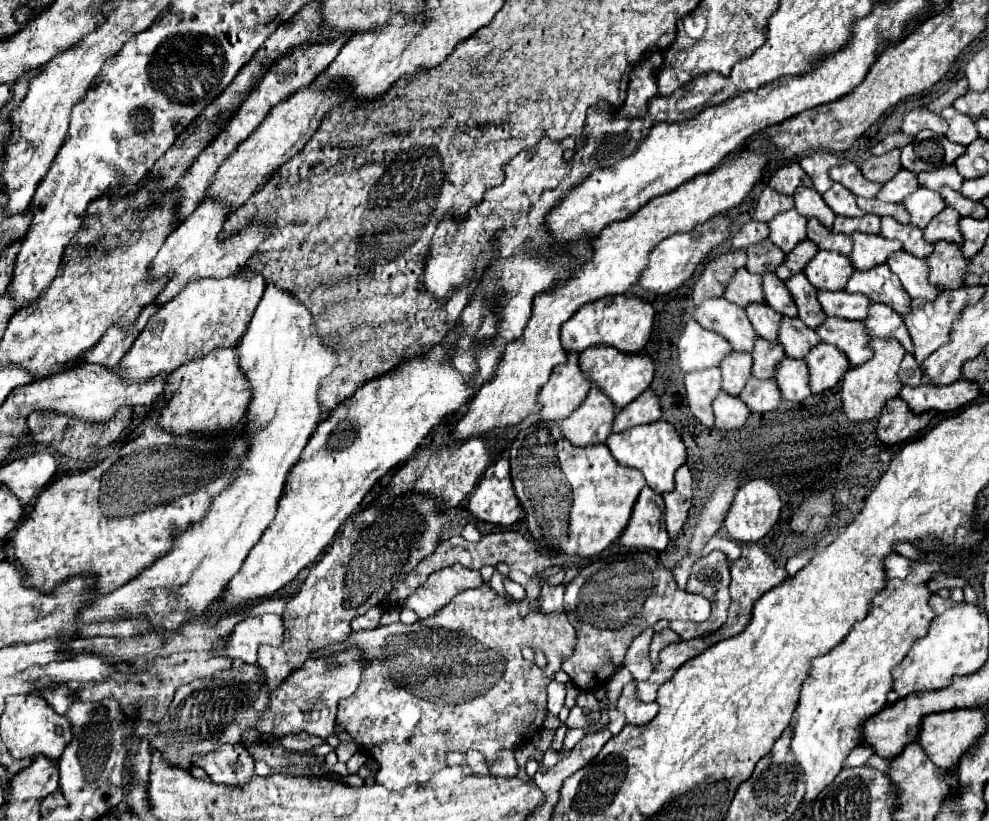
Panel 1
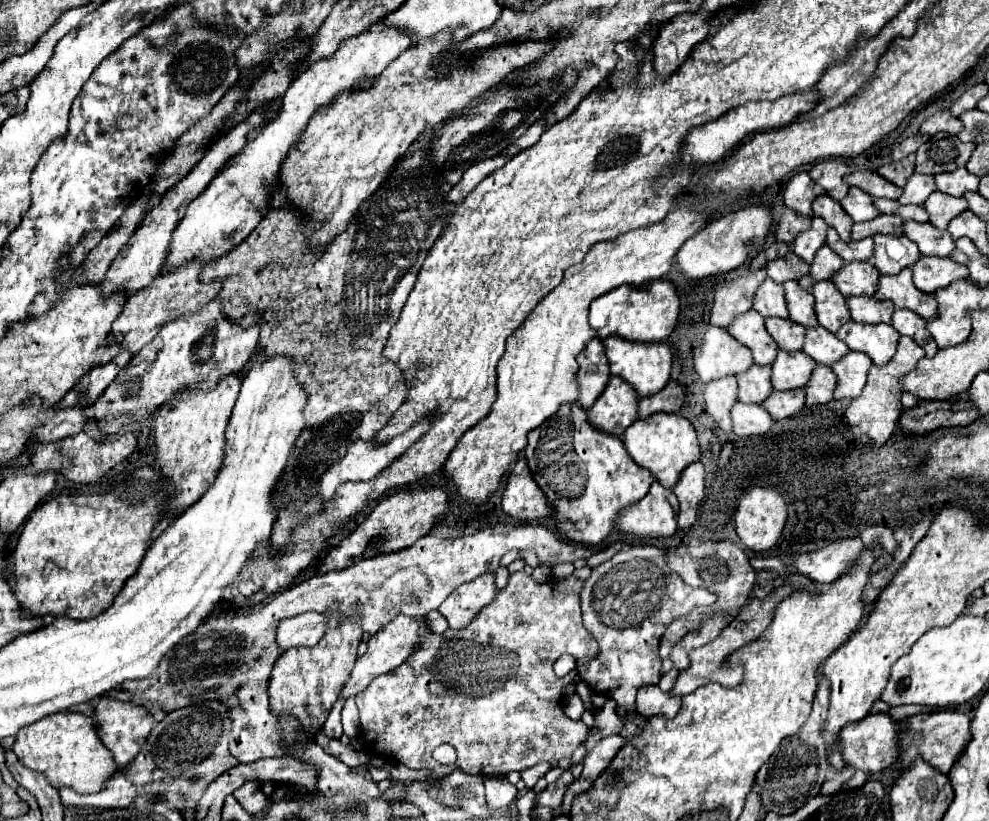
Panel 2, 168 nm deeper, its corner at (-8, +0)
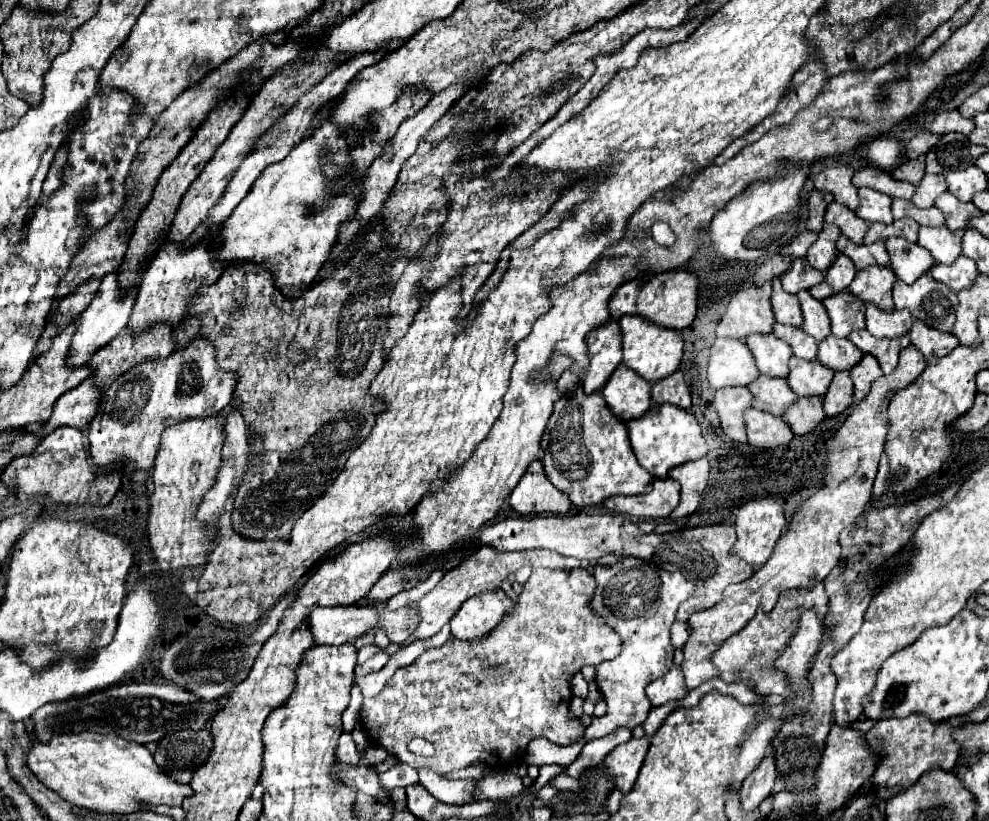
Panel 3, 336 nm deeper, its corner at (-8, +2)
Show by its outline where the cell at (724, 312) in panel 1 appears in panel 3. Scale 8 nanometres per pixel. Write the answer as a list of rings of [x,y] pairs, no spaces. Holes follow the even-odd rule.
[[[750,335],[746,339],[748,349],[756,359],[756,367],[762,375],[768,377],[788,377],[788,361],[792,357],[792,349],[788,343],[774,335]]]

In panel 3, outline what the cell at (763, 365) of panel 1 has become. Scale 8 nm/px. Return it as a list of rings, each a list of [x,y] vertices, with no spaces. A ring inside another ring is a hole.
[[[790,359],[790,375],[788,385],[798,397],[824,397],[828,391],[828,383],[832,383],[834,371],[820,365],[818,361],[804,361],[804,359]]]

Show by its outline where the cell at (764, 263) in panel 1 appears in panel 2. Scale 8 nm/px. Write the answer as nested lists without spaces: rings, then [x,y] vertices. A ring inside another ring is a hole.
[[[792,251],[780,259],[774,259],[774,261],[768,261],[766,265],[766,273],[772,281],[776,283],[782,283],[782,281],[788,281],[788,279],[800,279],[802,275],[808,273],[808,263],[802,261],[800,257],[796,257]]]

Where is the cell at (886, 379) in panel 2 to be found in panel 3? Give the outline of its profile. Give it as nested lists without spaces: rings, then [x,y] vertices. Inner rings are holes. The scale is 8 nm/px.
[[[910,345],[900,351],[900,361],[896,369],[890,375],[882,375],[872,383],[872,389],[866,395],[866,399],[854,407],[844,425],[837,430],[832,439],[828,440],[828,456],[824,465],[826,471],[822,477],[824,487],[798,507],[788,525],[788,531],[778,539],[772,557],[760,569],[756,569],[750,579],[738,585],[728,585],[728,589],[724,589],[722,593],[722,599],[714,607],[698,611],[690,617],[692,633],[684,645],[682,661],[682,673],[688,691],[700,687],[710,679],[720,677],[716,665],[710,663],[716,647],[720,647],[720,643],[724,643],[724,639],[732,637],[736,631],[744,629],[758,609],[772,611],[780,591],[814,587],[816,583],[824,581],[828,573],[836,567],[842,553],[842,547],[838,543],[840,531],[852,525],[870,501],[872,483],[878,473],[878,461],[884,451],[884,441],[888,433],[886,429],[888,403],[892,395],[908,387],[908,383],[912,383],[912,379],[916,379],[920,371],[924,371],[924,367],[926,361],[916,347]]]

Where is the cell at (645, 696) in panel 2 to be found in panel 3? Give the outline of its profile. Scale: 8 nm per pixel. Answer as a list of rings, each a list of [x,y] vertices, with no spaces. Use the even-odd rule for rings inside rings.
[[[672,667],[668,675],[652,681],[648,687],[646,687],[646,695],[652,703],[652,707],[658,707],[666,701],[676,701],[676,699],[682,699],[686,697],[686,687],[684,687],[684,675],[680,671],[680,667]]]

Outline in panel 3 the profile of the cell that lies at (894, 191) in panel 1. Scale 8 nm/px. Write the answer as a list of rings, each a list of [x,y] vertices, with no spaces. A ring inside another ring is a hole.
[[[924,175],[922,183],[916,187],[916,193],[912,197],[912,203],[916,207],[932,207],[934,201],[948,191],[948,183],[944,179],[944,175]]]

